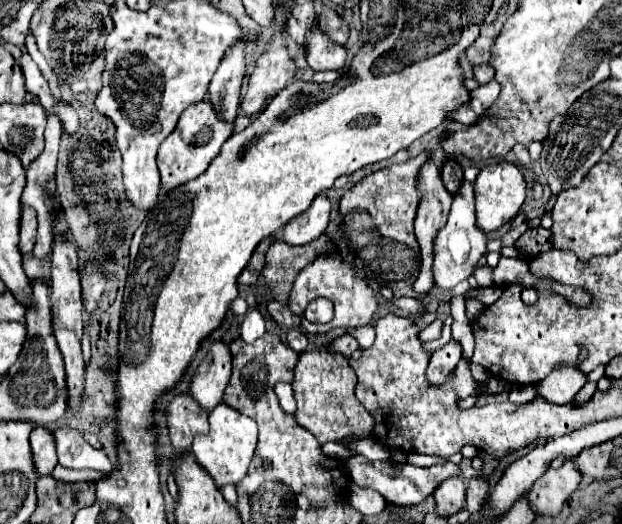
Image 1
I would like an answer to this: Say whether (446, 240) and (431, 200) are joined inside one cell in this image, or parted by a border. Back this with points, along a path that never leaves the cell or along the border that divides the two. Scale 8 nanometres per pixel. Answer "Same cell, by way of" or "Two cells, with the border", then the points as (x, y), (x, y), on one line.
Two cells, with the border (435, 284), (433, 277), (435, 239), (438, 232), (447, 224), (453, 197)

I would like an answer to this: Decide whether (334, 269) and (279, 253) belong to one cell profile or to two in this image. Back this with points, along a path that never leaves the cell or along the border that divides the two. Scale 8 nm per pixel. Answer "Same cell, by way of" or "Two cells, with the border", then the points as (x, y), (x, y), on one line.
Two cells, with the border (298, 328), (300, 319), (288, 308), (290, 290), (296, 276), (309, 263), (317, 259), (321, 253), (330, 253)

